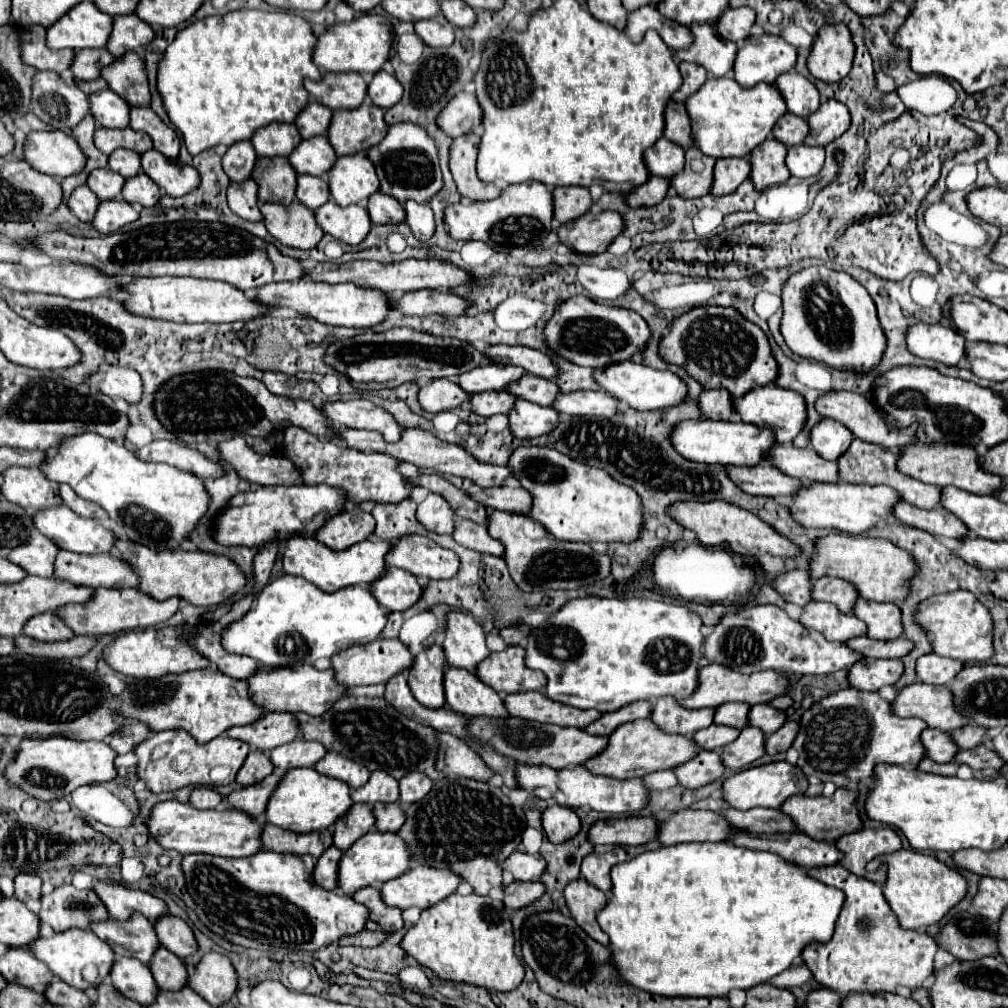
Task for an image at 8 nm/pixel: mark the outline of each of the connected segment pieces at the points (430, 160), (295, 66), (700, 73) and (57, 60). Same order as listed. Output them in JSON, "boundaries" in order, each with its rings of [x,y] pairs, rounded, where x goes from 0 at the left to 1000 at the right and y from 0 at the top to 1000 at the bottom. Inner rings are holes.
{"boundaries":[[[[411,122],[389,124],[385,134],[365,150],[367,160],[373,166],[377,178],[377,189],[403,201],[405,197],[415,201],[425,201],[438,188],[438,170],[435,162],[435,150],[429,136],[423,134],[419,126]]],[[[240,9],[240,11],[230,11],[230,13],[224,13],[220,17],[204,17],[200,21],[192,21],[190,25],[187,25],[185,29],[181,29],[175,39],[167,45],[165,53],[163,53],[163,59],[159,63],[159,68],[157,68],[157,90],[161,94],[161,100],[163,100],[163,106],[167,110],[167,116],[169,120],[175,124],[175,128],[181,132],[183,136],[183,144],[187,148],[187,152],[190,154],[196,154],[198,150],[204,150],[204,148],[210,148],[214,144],[232,144],[232,142],[238,142],[238,140],[248,140],[250,134],[260,128],[260,126],[266,126],[268,122],[292,122],[296,112],[308,102],[308,94],[306,90],[302,88],[300,80],[302,78],[310,78],[310,80],[317,80],[319,74],[315,70],[315,66],[312,64],[310,61],[310,55],[312,55],[312,47],[313,47],[315,39],[312,37],[310,33],[310,27],[304,19],[292,15],[292,13],[264,13],[264,11],[248,11],[248,9]]],[[[675,63],[675,72],[677,72],[677,86],[667,94],[669,100],[681,100],[685,94],[688,94],[698,80],[702,78],[702,72],[698,70],[698,66],[690,64],[690,63]]],[[[34,25],[22,33],[22,63],[32,64],[38,70],[56,70],[62,72],[69,68],[73,59],[71,49],[52,51],[46,45],[46,29]]]]}

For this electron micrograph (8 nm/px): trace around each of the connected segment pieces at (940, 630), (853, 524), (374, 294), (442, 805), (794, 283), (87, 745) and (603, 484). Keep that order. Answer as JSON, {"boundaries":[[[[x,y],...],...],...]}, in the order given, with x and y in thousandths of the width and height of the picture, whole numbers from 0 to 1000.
{"boundaries":[[[[944,586],[919,594],[907,606],[907,616],[925,632],[925,648],[929,650],[956,658],[976,658],[986,648],[982,608],[962,586]]],[[[804,479],[802,483],[792,487],[786,501],[786,511],[798,523],[821,523],[843,531],[853,531],[885,513],[885,503],[889,503],[889,499],[893,499],[893,493],[889,491],[889,487],[885,487],[885,483],[877,481],[861,483],[845,479]]],[[[296,277],[296,279],[282,279],[282,281],[268,281],[258,287],[254,287],[256,301],[262,301],[264,305],[286,305],[292,307],[300,314],[308,314],[315,320],[333,322],[333,324],[357,324],[367,326],[373,320],[381,318],[383,311],[387,309],[387,303],[383,299],[383,293],[373,287],[359,287],[351,281],[337,281],[337,283],[325,283],[325,281],[312,281],[310,277]]],[[[460,771],[433,773],[429,785],[417,797],[401,801],[401,809],[403,814],[395,828],[405,836],[409,858],[446,862],[466,876],[472,888],[484,888],[488,880],[498,878],[494,854],[514,842],[522,820],[518,803],[514,805],[496,781]]],[[[821,265],[798,267],[794,271],[788,271],[778,281],[776,301],[778,301],[778,313],[776,313],[774,328],[776,328],[780,342],[786,346],[786,350],[800,354],[800,356],[808,356],[812,360],[817,360],[817,362],[833,366],[833,368],[843,366],[851,372],[857,372],[873,362],[877,344],[879,344],[877,328],[871,320],[867,299],[863,297],[861,289],[845,273],[841,273],[837,269],[827,269]]],[[[67,731],[22,733],[14,753],[4,763],[4,771],[40,795],[54,795],[69,789],[79,779],[113,773],[113,751],[115,747],[103,735],[71,735]]],[[[516,441],[508,447],[504,455],[506,469],[514,475],[514,479],[528,491],[528,503],[522,509],[526,515],[532,515],[538,519],[552,535],[556,537],[617,537],[625,539],[633,535],[635,521],[637,521],[637,501],[635,493],[629,485],[609,477],[601,467],[579,461],[571,455],[565,455],[563,451],[546,445],[546,443],[534,443],[534,441]]]]}

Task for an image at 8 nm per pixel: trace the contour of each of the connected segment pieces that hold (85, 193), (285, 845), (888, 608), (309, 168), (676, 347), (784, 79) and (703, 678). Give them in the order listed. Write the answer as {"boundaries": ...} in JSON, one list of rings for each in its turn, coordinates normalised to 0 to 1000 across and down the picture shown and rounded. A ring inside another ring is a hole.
{"boundaries":[[[[85,184],[83,186],[77,186],[69,199],[67,199],[67,205],[69,209],[83,221],[91,221],[91,213],[95,211],[95,205],[99,203],[99,197],[95,191],[91,191]]],[[[264,816],[260,820],[258,834],[260,834],[260,840],[266,844],[292,846],[292,848],[306,846],[310,850],[317,850],[321,846],[321,842],[325,842],[329,838],[329,826],[327,824],[290,826],[290,824],[282,824],[274,818]]],[[[851,592],[847,610],[859,618],[859,630],[865,634],[891,634],[895,630],[893,604],[887,598],[869,598]]],[[[321,134],[302,138],[298,146],[294,146],[288,154],[288,162],[294,168],[294,172],[312,174],[312,176],[323,174],[331,166],[333,158],[335,156],[331,148]]],[[[690,305],[690,307],[685,307],[683,311],[679,311],[677,314],[673,314],[667,320],[665,330],[661,334],[657,334],[657,338],[655,338],[655,352],[663,360],[679,364],[698,386],[702,386],[702,384],[722,386],[728,394],[736,394],[744,386],[770,380],[770,376],[772,376],[772,360],[770,360],[768,352],[764,350],[762,334],[756,330],[754,324],[740,318],[730,307],[724,307],[724,305]]],[[[778,72],[774,74],[774,78],[770,80],[770,86],[774,88],[782,110],[794,116],[802,116],[806,112],[812,110],[813,106],[813,92],[810,88],[810,84],[800,78],[794,72]]],[[[704,658],[700,662],[694,662],[694,682],[690,682],[690,686],[683,693],[677,693],[675,699],[685,701],[685,703],[698,703],[698,701],[712,701],[722,695],[736,695],[742,699],[762,697],[764,693],[778,689],[780,682],[782,682],[782,676],[772,666],[752,666],[746,670],[736,670],[718,660]]]]}

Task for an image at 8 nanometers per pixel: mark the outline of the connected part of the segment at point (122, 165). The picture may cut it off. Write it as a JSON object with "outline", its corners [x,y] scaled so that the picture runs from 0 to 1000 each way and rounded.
{"outline":[[[115,148],[109,156],[109,168],[119,172],[123,178],[135,176],[139,174],[139,154],[135,150],[127,150],[127,148]]]}

